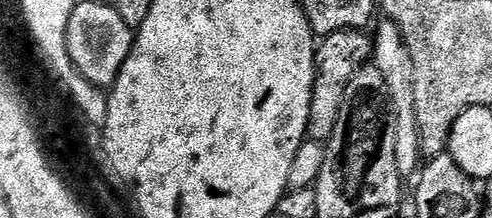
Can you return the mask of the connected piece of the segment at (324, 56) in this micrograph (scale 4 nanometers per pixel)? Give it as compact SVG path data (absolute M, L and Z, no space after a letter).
M347 29L324 36L317 43L317 72L313 78L311 113L308 138L324 144L335 133L335 121L339 121L339 109L343 105L343 93L359 68L373 58L373 36L365 29Z

